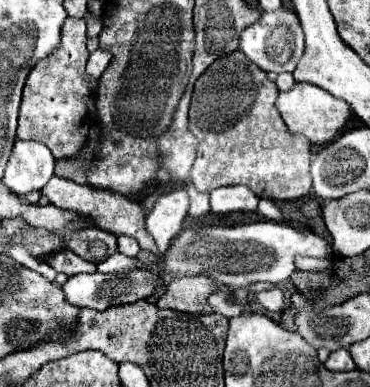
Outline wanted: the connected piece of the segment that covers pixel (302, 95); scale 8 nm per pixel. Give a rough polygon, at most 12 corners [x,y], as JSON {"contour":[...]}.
{"contour":[[312,83],[280,93],[290,133],[330,141],[352,115],[346,101]]}

